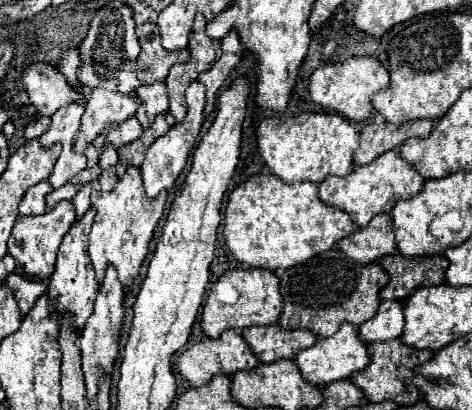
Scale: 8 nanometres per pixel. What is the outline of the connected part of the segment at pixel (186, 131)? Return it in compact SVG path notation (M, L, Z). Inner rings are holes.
M197 79L187 87L185 91L185 99L187 99L187 117L181 123L175 123L165 135L161 135L157 141L151 143L151 147L145 151L145 163L141 165L141 175L145 181L145 191L147 195L153 199L159 195L161 189L171 189L175 179L179 177L179 173L183 171L189 151L195 147L197 143L197 135L203 123L203 105L205 105L205 85L199 83Z

